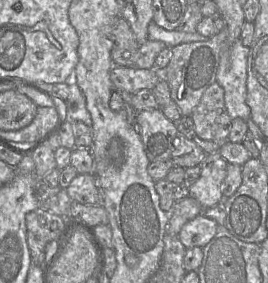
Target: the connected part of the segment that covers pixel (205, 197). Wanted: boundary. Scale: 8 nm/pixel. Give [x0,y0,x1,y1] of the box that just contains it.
[188,151,227,209]

